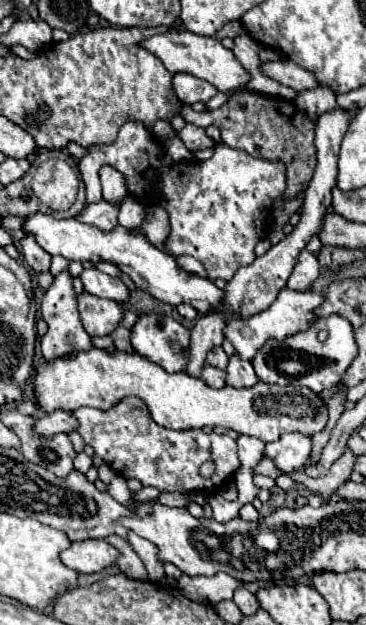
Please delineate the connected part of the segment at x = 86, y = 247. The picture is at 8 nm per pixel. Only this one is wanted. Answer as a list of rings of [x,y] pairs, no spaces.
[[[33,213],[27,215],[23,221],[23,233],[33,235],[35,241],[49,253],[49,255],[61,255],[67,261],[107,261],[113,263],[121,273],[125,273],[137,289],[153,295],[155,299],[169,303],[169,305],[181,305],[189,303],[193,305],[201,315],[213,311],[215,307],[223,305],[225,291],[219,289],[211,279],[205,279],[197,273],[189,273],[181,269],[177,259],[173,255],[163,253],[157,249],[145,233],[131,231],[127,227],[117,225],[113,231],[101,231],[97,227],[79,223],[77,219],[55,219],[47,213]]]

